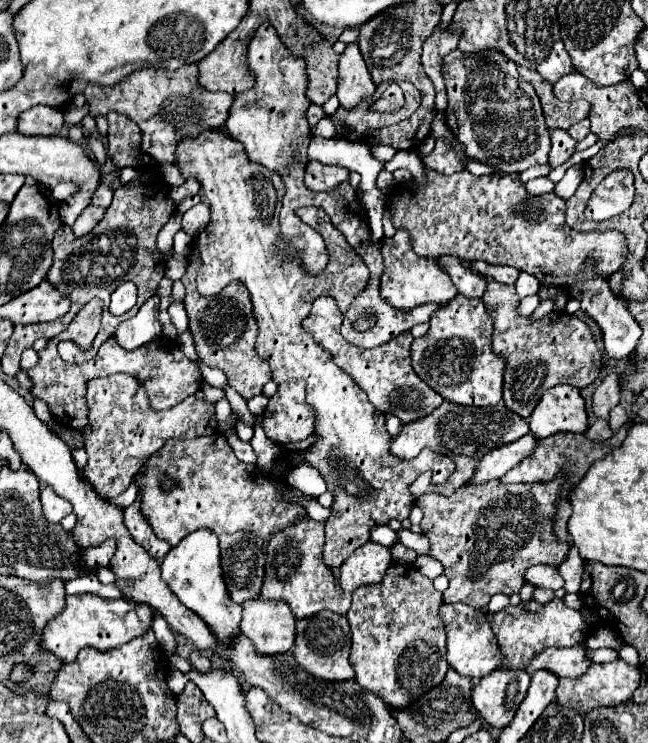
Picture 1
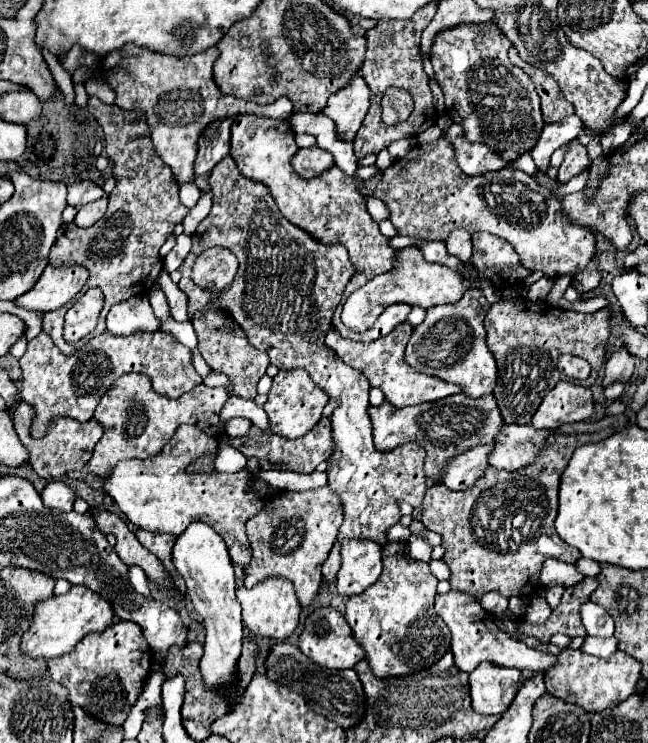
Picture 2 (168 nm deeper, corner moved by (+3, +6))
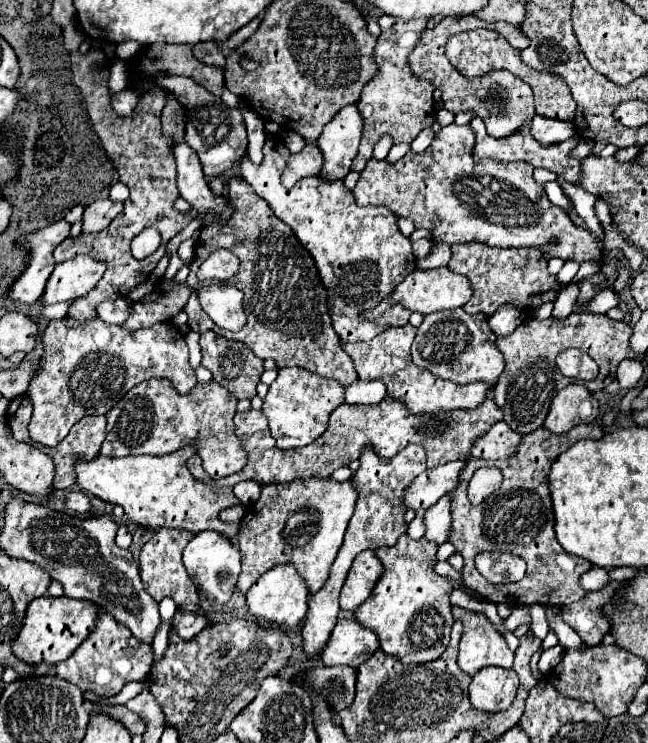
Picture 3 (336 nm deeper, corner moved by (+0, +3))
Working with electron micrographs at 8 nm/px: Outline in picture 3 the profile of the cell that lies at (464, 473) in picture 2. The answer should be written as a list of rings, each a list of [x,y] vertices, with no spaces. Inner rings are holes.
[[[451,461],[437,469],[423,471],[405,487],[403,509],[413,509],[417,513],[433,507],[445,493],[451,493],[457,487],[463,465],[465,461]]]

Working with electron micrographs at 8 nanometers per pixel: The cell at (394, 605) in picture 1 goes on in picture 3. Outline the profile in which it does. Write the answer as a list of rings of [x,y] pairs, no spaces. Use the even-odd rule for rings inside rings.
[[[405,533],[399,537],[397,545],[377,549],[375,555],[383,565],[383,575],[375,583],[369,599],[355,611],[355,619],[377,633],[381,651],[403,663],[433,661],[441,657],[449,643],[453,625],[449,597],[453,585],[433,571],[437,547],[437,543],[427,539],[413,541]]]

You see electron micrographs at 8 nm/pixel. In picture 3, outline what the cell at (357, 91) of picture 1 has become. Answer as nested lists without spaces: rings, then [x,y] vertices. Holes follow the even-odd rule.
[[[357,105],[343,107],[341,113],[325,125],[321,137],[317,139],[317,147],[325,159],[319,173],[323,181],[343,179],[351,171],[351,161],[357,155],[361,141],[361,125],[363,121],[357,113]]]

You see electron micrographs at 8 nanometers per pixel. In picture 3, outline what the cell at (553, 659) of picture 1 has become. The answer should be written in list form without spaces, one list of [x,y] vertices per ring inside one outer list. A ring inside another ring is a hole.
[[[453,607],[453,617],[463,623],[461,643],[459,643],[459,667],[475,675],[479,669],[497,665],[511,669],[515,653],[507,647],[505,639],[497,633],[493,623],[483,613],[465,611]]]

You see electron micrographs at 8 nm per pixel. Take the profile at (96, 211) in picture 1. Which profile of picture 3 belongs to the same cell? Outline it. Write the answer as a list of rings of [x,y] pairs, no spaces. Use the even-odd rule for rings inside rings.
[[[97,199],[89,205],[83,213],[83,233],[99,233],[123,211],[121,201],[111,199]]]

